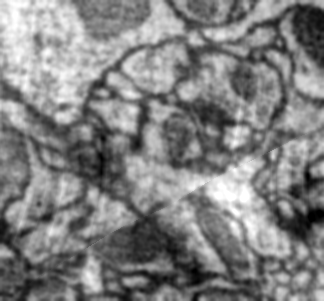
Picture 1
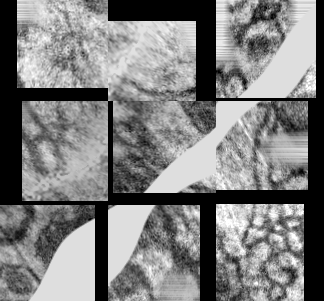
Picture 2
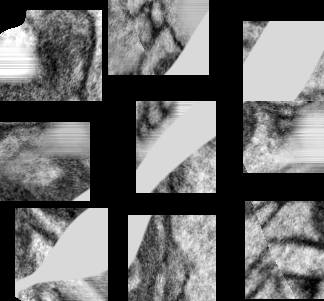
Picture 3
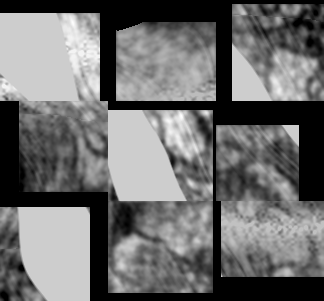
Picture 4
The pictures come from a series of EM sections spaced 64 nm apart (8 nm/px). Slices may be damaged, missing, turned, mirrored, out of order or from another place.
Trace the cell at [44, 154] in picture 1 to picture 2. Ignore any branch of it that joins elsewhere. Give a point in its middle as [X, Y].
[45, 151]

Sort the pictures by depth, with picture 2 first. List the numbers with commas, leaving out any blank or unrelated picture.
2, 3, 1, 4

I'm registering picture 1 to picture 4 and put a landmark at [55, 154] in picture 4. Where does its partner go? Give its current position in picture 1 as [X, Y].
[5, 172]

